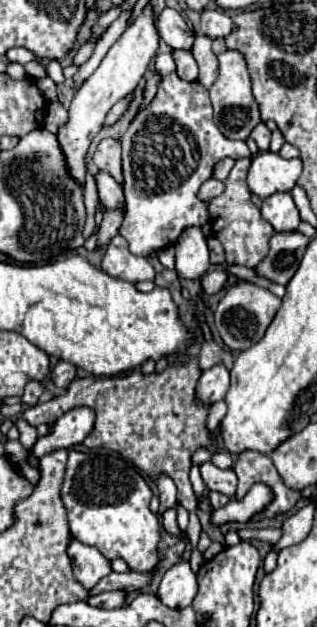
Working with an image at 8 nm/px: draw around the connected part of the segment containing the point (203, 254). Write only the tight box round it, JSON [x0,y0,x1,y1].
[175,228,209,278]

